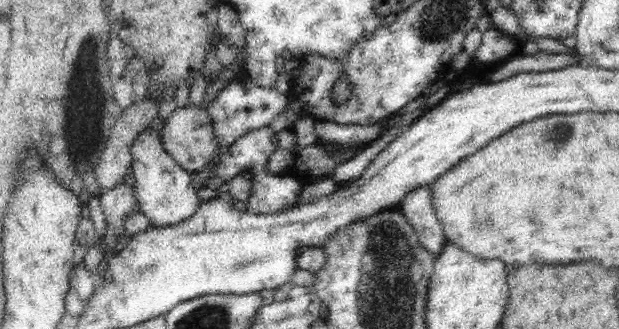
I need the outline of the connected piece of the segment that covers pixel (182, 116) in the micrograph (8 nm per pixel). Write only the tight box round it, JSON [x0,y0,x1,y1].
[158,105,218,172]

